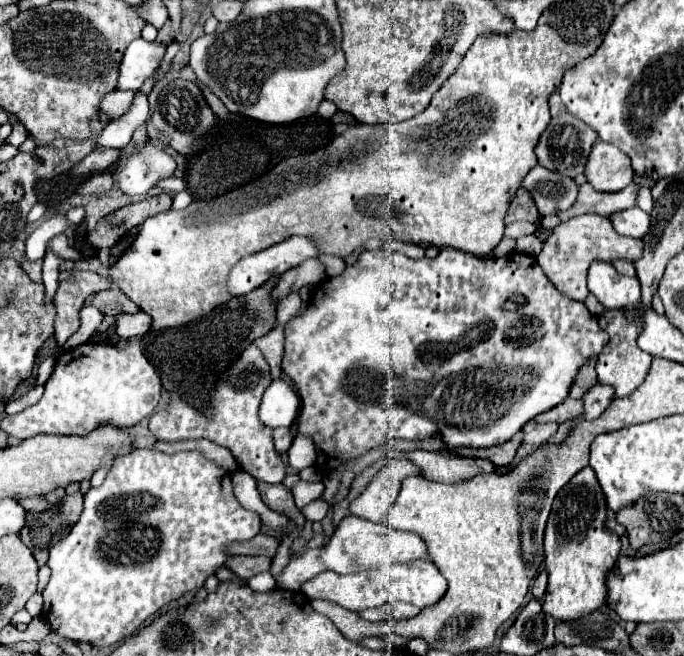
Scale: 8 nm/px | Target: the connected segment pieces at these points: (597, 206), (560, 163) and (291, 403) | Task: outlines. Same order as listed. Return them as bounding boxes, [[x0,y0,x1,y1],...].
[[558,183,636,221],[536,93,596,177],[260,379,300,427]]

